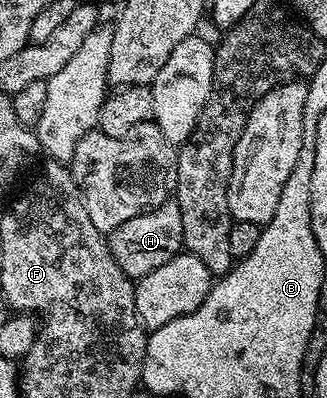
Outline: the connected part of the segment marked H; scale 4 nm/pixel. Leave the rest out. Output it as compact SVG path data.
M170 197L163 205L139 213L139 217L131 217L131 221L123 221L119 229L108 232L107 238L119 269L136 281L151 273L151 269L159 269L159 265L171 261L171 257L182 254L183 213L179 213L176 198Z

